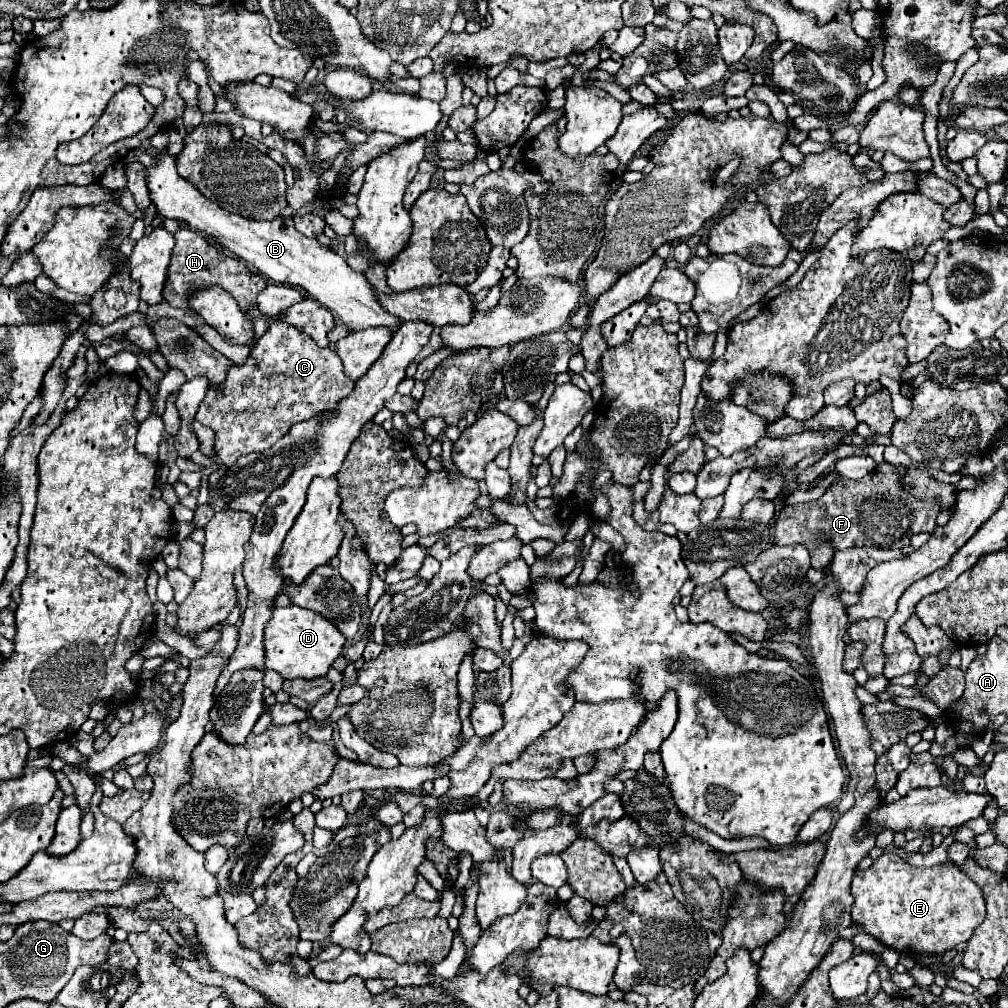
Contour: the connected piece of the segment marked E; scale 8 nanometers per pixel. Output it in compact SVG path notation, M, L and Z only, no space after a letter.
M884 853L866 871L856 871L850 893L854 897L852 919L862 923L864 931L876 937L884 947L890 947L898 953L906 953L912 957L944 955L958 943L968 941L974 929L986 917L986 903L982 889L964 871L960 871L960 867L954 861L938 863L934 867L914 867L896 853Z

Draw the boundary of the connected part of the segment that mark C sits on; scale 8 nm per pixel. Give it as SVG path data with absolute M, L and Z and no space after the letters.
M274 321L252 349L246 365L230 367L224 383L210 387L196 419L216 433L216 451L230 469L238 457L272 447L286 429L310 419L316 411L332 409L354 383L342 375L342 363L330 347L318 347L312 337L284 321Z

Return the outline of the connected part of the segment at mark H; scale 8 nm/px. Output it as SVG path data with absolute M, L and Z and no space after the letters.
M180 227L176 233L174 233L174 239L176 239L176 245L174 245L174 251L172 251L172 263L168 267L168 281L166 281L166 301L172 305L172 307L178 307L178 309L190 309L190 299L186 299L190 295L190 291L196 291L198 287L212 287L212 285L218 285L222 287L226 293L230 293L236 303L240 305L242 313L246 315L248 321L256 321L248 307L256 303L256 297L262 289L268 287L268 281L258 275L258 273L252 273L248 267L246 267L246 261L238 259L238 257L230 257L230 255L224 255L222 251L218 251L218 247L214 243L210 243L208 237L204 237L202 233L190 229L190 227Z

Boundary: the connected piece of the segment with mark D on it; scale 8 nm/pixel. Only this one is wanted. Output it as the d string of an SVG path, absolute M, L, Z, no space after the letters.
M290 605L284 609L274 609L274 615L264 629L264 643L268 669L278 671L284 679L316 679L324 677L330 665L340 657L346 637L324 615L298 605Z

